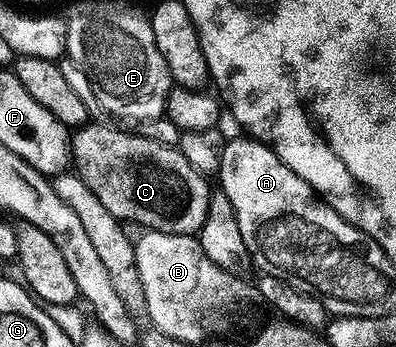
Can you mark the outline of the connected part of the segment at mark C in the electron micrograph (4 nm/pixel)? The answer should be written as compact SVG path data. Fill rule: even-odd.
M94 124L81 126L70 139L73 168L88 191L123 223L135 221L155 233L197 234L208 215L209 180L175 146L156 143L137 132L125 133L114 125Z

